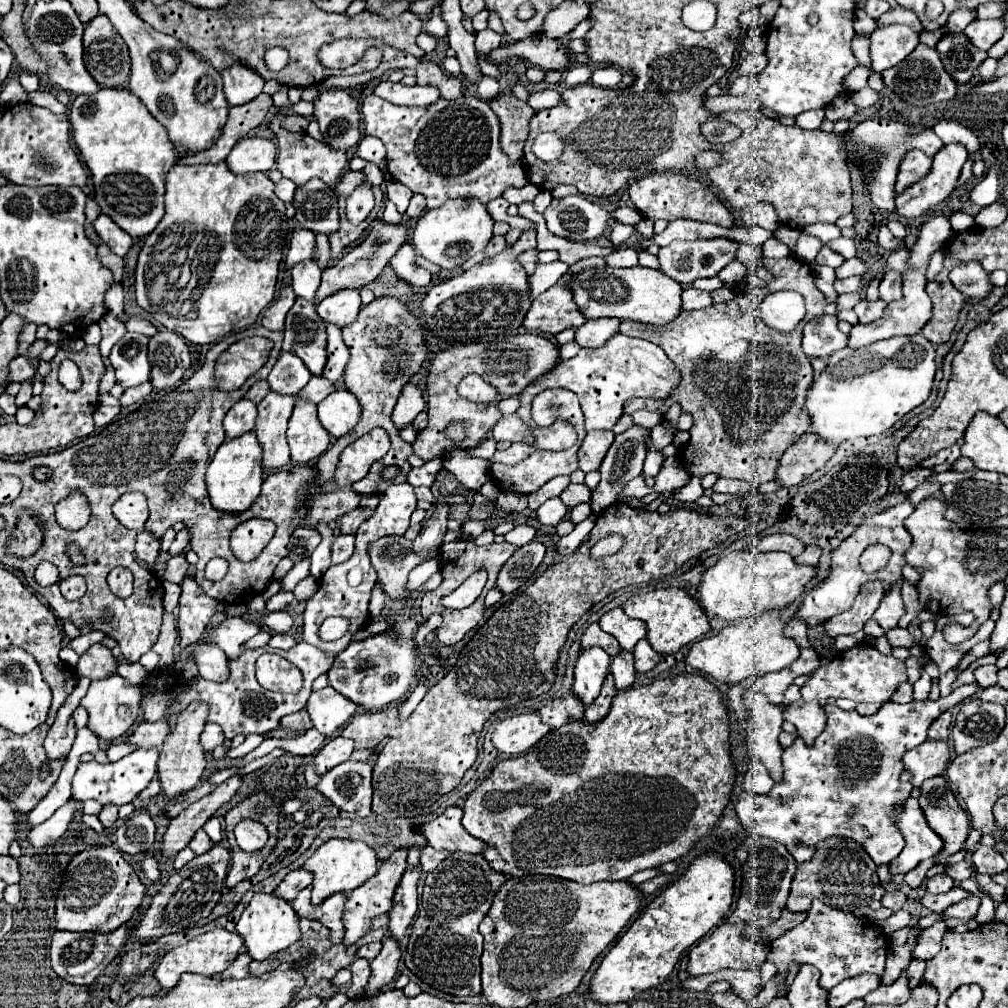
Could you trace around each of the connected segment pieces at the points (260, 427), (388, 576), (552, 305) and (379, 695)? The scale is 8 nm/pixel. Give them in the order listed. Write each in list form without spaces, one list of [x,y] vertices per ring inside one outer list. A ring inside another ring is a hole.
[[[270,390],[266,400],[258,404],[256,436],[264,448],[262,464],[266,470],[282,468],[290,462],[290,452],[286,444],[286,428],[290,414],[294,410],[294,396]]]
[[[382,536],[382,540],[378,538],[368,546],[368,554],[382,582],[382,590],[390,598],[408,598],[406,576],[422,562],[422,558],[414,554],[412,542],[404,536]]]
[[[566,272],[560,282],[556,282],[550,290],[532,300],[530,310],[524,318],[524,328],[528,332],[540,330],[548,334],[558,334],[566,328],[578,328],[584,324],[586,318],[578,312],[570,296],[570,288],[566,286],[566,280],[570,276],[572,272]]]
[[[394,610],[386,612],[388,614],[384,614],[384,618],[390,620],[388,630],[376,636],[368,636],[366,640],[350,642],[348,648],[338,654],[338,664],[332,664],[328,672],[330,686],[368,712],[382,710],[390,704],[404,700],[406,694],[412,690],[412,684],[416,684],[418,680],[418,672],[424,658],[414,644],[414,636],[420,628],[420,622]]]

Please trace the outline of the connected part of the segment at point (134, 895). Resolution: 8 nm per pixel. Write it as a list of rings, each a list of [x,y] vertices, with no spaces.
[[[92,846],[72,856],[56,896],[56,928],[70,932],[112,932],[142,904],[146,888],[132,866],[112,846]]]

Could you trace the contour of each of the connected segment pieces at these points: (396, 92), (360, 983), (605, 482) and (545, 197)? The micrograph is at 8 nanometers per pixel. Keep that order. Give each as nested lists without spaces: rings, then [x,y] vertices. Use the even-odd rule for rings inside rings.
[[[388,80],[380,82],[374,94],[396,106],[430,106],[440,96],[438,90],[432,86],[402,86],[402,84],[392,84]]]
[[[356,958],[354,964],[350,966],[352,970],[352,988],[346,992],[348,998],[356,998],[364,994],[364,986],[368,984],[370,978],[370,962],[366,958]]]
[[[630,426],[626,432],[618,434],[600,466],[600,474],[602,474],[602,480],[600,484],[592,490],[592,498],[590,498],[590,506],[592,506],[592,512],[594,514],[600,514],[604,508],[608,508],[610,504],[616,502],[618,494],[622,492],[622,488],[636,476],[642,474],[642,464],[644,464],[644,458],[646,458],[646,438],[648,438],[650,430],[644,428],[644,426]]]
[[[542,190],[532,202],[536,212],[544,212],[552,201],[552,195],[548,190]]]

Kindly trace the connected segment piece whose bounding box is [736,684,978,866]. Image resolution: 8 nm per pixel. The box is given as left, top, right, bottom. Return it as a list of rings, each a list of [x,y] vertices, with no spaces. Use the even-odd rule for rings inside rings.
[[[970,684],[970,686],[960,686],[952,694],[938,700],[914,700],[908,704],[890,702],[890,704],[884,704],[872,716],[860,716],[856,710],[846,712],[846,710],[840,710],[836,704],[826,704],[824,712],[828,716],[828,722],[824,732],[814,740],[814,744],[808,748],[808,744],[798,736],[792,746],[784,748],[782,780],[774,784],[774,788],[768,794],[754,794],[748,790],[740,794],[740,800],[736,804],[736,814],[744,830],[756,838],[766,836],[782,842],[788,848],[788,852],[796,858],[796,862],[808,862],[816,854],[818,842],[830,836],[842,836],[842,838],[856,840],[878,866],[888,864],[904,848],[902,834],[892,822],[894,808],[902,804],[912,792],[912,784],[900,782],[900,774],[904,770],[902,768],[904,752],[922,744],[926,740],[928,726],[942,712],[950,710],[954,704],[974,696],[976,690],[978,690],[978,684]]]

